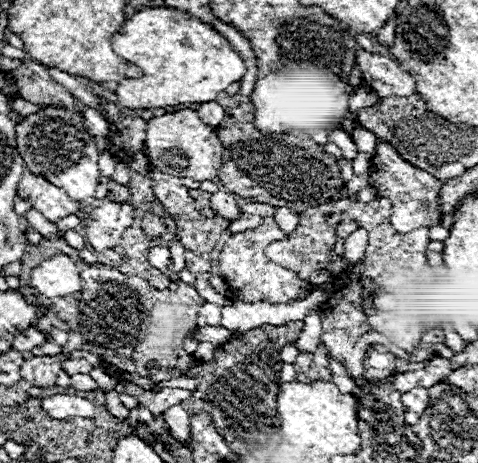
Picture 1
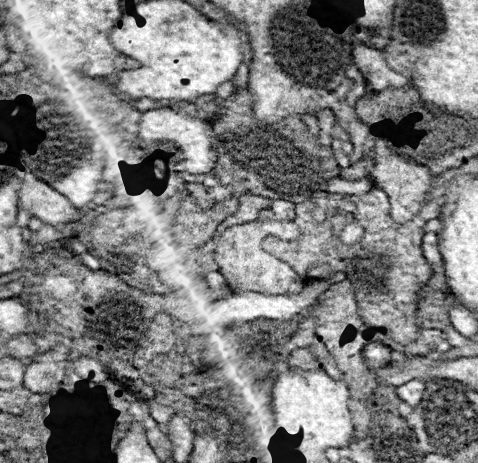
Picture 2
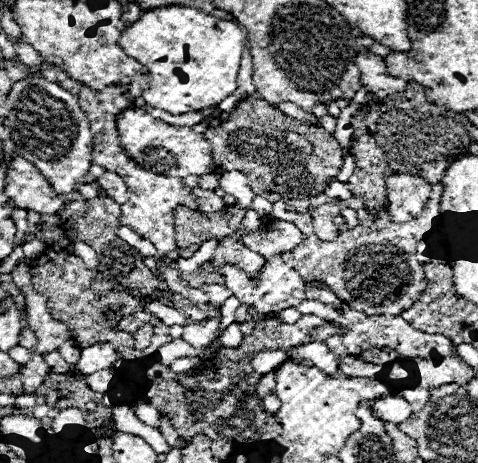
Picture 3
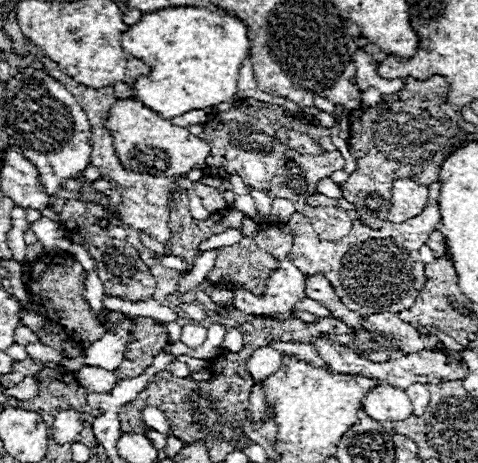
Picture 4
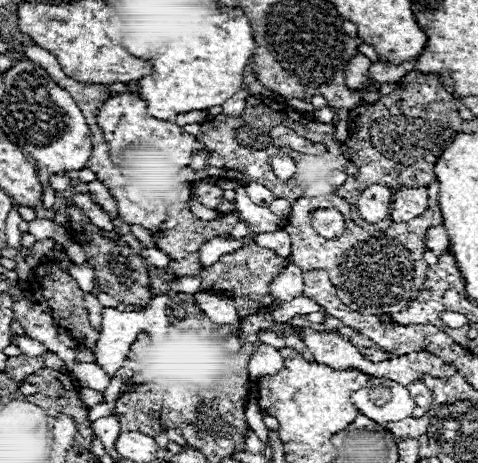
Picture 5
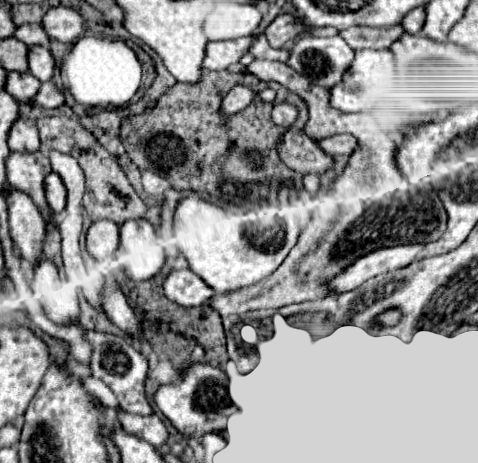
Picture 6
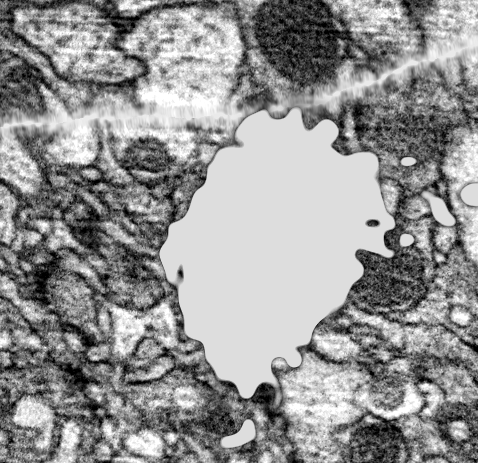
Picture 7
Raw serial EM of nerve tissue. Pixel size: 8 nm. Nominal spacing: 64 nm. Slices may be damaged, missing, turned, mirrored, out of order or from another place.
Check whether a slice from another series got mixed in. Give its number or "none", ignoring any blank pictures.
6

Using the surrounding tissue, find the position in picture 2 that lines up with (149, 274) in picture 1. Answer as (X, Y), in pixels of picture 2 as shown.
(154, 280)

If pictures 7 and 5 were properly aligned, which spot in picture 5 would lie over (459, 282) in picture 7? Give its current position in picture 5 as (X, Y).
(451, 283)

